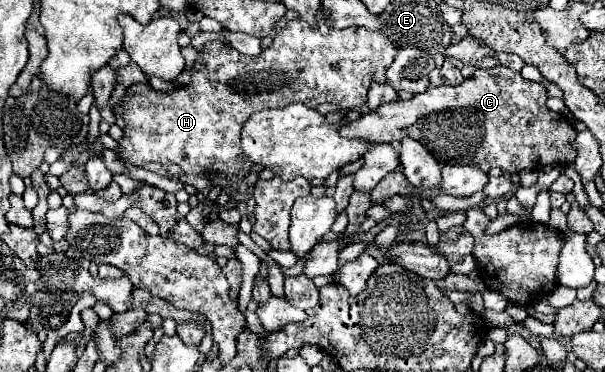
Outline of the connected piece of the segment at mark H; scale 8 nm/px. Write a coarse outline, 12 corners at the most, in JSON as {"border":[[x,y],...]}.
{"border":[[289,20],[255,58],[203,46],[191,84],[121,100],[125,164],[251,172],[249,114],[363,106],[397,48]]}

